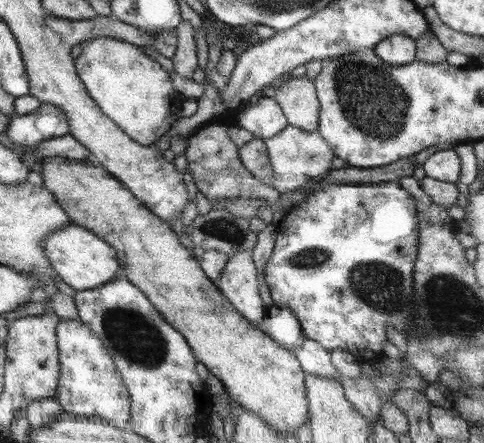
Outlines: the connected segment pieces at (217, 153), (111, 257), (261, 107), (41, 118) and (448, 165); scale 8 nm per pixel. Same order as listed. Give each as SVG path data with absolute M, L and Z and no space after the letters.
M213 120L197 129L189 138L187 150L188 170L194 178L194 183L210 201L224 200L224 198L259 198L269 203L275 214L275 220L284 220L289 214L280 204L280 193L273 187L257 180L240 161L238 146L228 135L228 126L219 120Z
M76 224L52 232L44 240L44 251L52 263L52 269L75 291L94 290L123 275L116 249L99 235Z
M256 97L254 103L238 111L238 125L262 140L282 132L288 124L281 106L270 97Z
M42 102L38 110L13 117L5 131L13 144L25 152L18 153L25 166L32 170L42 164L42 159L35 156L35 151L52 138L69 134L71 123L68 114L54 104Z
M454 150L432 154L423 166L426 176L441 182L456 183L462 176L461 156Z

